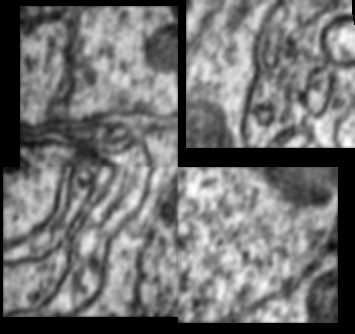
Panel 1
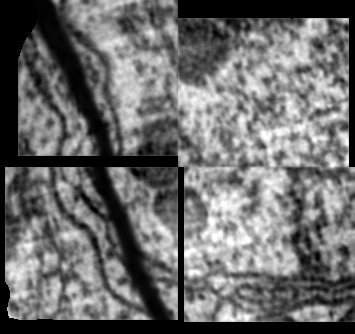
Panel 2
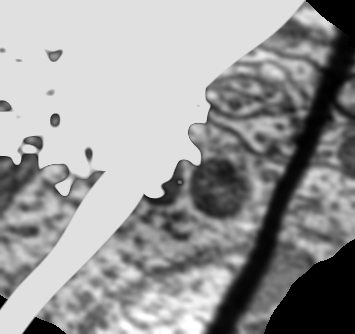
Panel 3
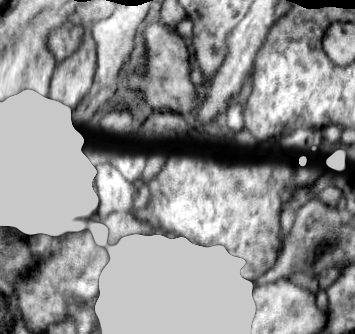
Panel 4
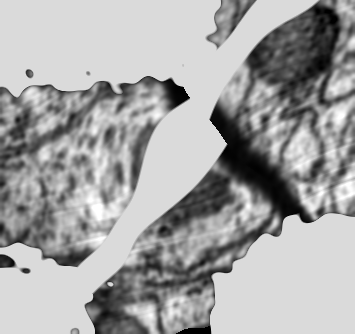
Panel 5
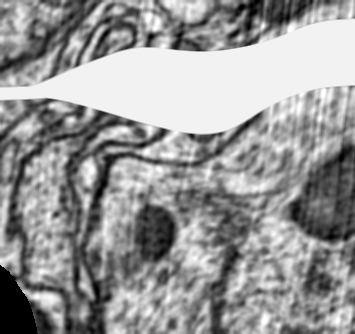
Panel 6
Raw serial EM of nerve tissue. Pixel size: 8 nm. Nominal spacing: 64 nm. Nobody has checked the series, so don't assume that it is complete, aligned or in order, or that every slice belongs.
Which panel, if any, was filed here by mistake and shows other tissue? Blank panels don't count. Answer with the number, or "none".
4

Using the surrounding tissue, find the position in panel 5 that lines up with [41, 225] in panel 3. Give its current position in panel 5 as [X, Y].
[56, 213]

